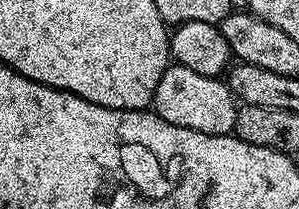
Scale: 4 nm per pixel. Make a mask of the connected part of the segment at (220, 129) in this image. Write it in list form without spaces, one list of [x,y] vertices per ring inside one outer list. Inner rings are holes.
[[[171,65],[160,77],[160,85],[156,85],[152,110],[164,121],[196,133],[228,135],[236,125],[239,106],[238,100],[230,92],[230,86],[221,78],[192,73],[192,69],[187,67]]]

